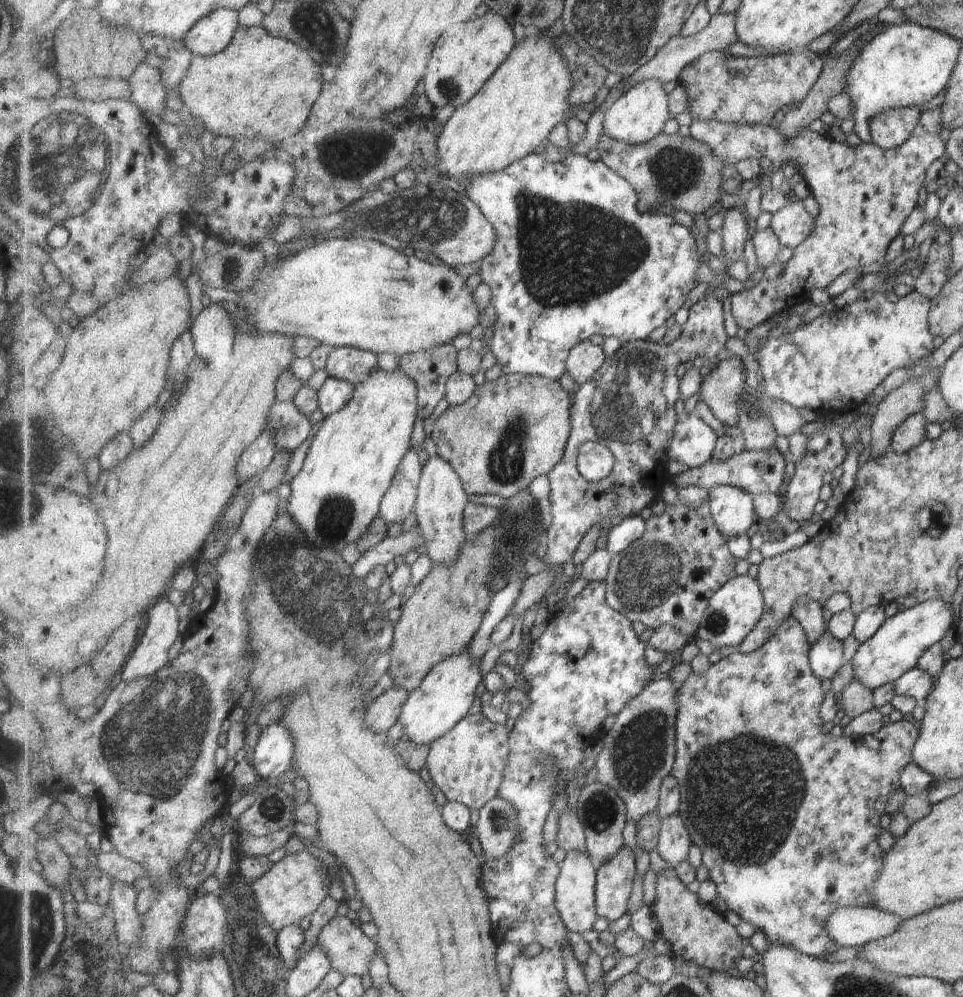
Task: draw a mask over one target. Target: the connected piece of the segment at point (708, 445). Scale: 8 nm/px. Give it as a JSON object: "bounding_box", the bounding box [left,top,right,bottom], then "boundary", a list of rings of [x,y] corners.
{"bounding_box":[668,411,717,469],"boundary":[[[695,411],[689,415],[681,412],[679,424],[671,438],[668,462],[680,460],[689,469],[694,469],[714,460],[717,434]]]}

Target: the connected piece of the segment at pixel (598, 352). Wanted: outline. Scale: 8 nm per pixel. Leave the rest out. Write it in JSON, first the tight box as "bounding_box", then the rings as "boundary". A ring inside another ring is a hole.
{"bounding_box":[568,341,609,386],"boundary":[[[583,341],[571,349],[568,358],[569,374],[583,386],[590,381],[598,370],[609,360],[601,345]]]}

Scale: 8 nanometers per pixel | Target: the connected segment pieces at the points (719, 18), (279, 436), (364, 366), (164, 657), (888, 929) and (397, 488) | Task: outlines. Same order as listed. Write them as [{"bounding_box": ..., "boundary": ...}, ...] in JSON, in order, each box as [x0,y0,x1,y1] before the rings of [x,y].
[{"bounding_box":[622,12,737,92],"boundary":[[[735,12],[717,13],[711,16],[711,21],[704,29],[694,35],[679,35],[678,37],[673,37],[657,53],[655,58],[652,58],[645,66],[642,66],[641,69],[634,72],[631,76],[622,79],[624,82],[624,92],[638,85],[640,82],[649,79],[659,79],[662,83],[671,82],[671,80],[677,80],[679,82],[680,74],[683,72],[683,69],[687,65],[690,65],[695,59],[713,51],[723,51],[723,48],[727,48],[729,44],[733,44],[733,42],[737,41]]]},{"bounding_box":[266,400,313,452],"boundary":[[[278,400],[274,404],[274,408],[270,410],[270,422],[266,427],[266,430],[267,429],[269,429],[276,438],[278,452],[284,451],[285,449],[294,452],[294,450],[299,448],[303,443],[309,442],[309,438],[310,440],[313,438],[308,437],[311,436],[309,432],[313,430],[313,425],[309,422],[309,417],[297,408],[294,401],[282,403]]]},{"bounding_box":[326,347,379,385],"boundary":[[[334,347],[326,366],[329,376],[354,385],[367,380],[377,369],[379,362],[375,353],[355,347]]]},{"bounding_box":[122,598,179,681],"boundary":[[[159,598],[157,604],[153,604],[151,612],[147,614],[147,623],[144,633],[140,638],[137,647],[132,655],[127,659],[122,670],[123,681],[137,681],[140,678],[149,678],[158,673],[169,662],[169,650],[179,638],[179,610],[173,606],[167,598]]]},{"bounding_box":[827,906,902,947],"boundary":[[[871,906],[840,907],[828,919],[827,932],[839,947],[863,946],[893,934],[902,920]]]},{"bounding_box":[381,449,424,524],"boundary":[[[410,449],[402,460],[394,481],[382,500],[381,516],[388,523],[403,524],[404,520],[414,513],[424,465],[423,453],[413,449]]]}]

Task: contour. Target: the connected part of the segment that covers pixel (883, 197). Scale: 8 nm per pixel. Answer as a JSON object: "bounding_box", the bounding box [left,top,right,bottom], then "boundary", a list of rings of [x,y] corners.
{"bounding_box":[689,107,944,330],"boundary":[[[940,107],[923,112],[918,116],[914,129],[905,142],[889,150],[883,150],[873,142],[862,143],[855,148],[847,144],[837,144],[832,138],[824,137],[817,131],[811,131],[805,127],[793,138],[786,137],[777,125],[762,124],[735,124],[723,121],[693,121],[689,126],[690,134],[694,139],[707,143],[719,160],[732,166],[737,166],[748,158],[767,158],[772,162],[772,169],[779,168],[783,164],[793,165],[803,175],[807,182],[811,196],[819,204],[819,212],[815,217],[814,232],[796,249],[788,260],[784,271],[774,279],[761,280],[757,285],[747,284],[734,297],[734,312],[737,325],[751,330],[759,324],[763,324],[775,316],[775,314],[787,312],[789,306],[801,304],[810,300],[811,291],[815,288],[825,288],[831,284],[841,272],[847,268],[867,266],[873,262],[885,265],[884,256],[887,246],[897,234],[909,213],[916,207],[917,191],[923,184],[925,169],[937,160],[944,152],[944,144],[937,136],[940,126]]]}

